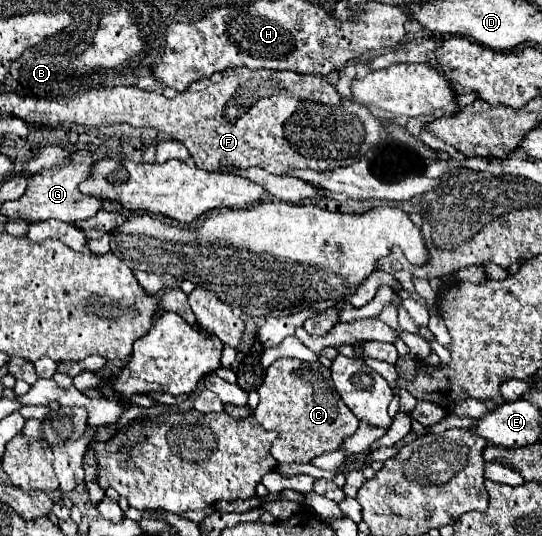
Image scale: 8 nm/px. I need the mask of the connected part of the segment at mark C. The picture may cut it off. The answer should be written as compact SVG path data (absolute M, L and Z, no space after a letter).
M281 358L267 368L265 382L259 386L259 406L255 418L267 430L275 430L279 436L271 446L271 454L277 462L309 464L315 456L337 450L337 446L355 434L359 422L351 410L343 404L337 390L331 386L329 368L315 362L301 362Z

